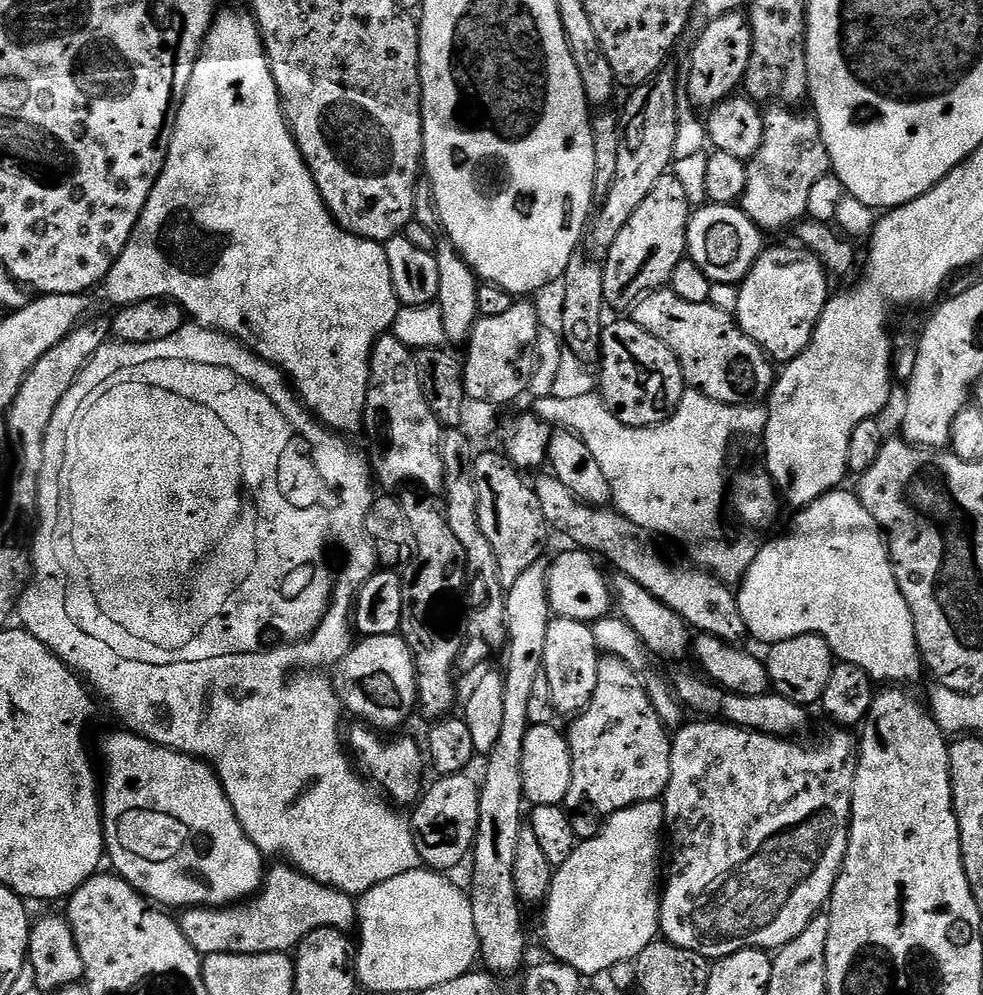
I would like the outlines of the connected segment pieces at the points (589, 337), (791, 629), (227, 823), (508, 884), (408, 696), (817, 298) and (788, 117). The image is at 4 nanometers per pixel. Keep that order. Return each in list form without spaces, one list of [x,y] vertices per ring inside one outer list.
[[[577,254],[570,258],[562,277],[564,284],[564,305],[560,308],[560,328],[564,331],[564,345],[583,364],[592,366],[600,359],[600,339],[606,323],[604,302],[604,266],[591,255]]]
[[[833,490],[827,492],[822,498],[818,498],[813,504],[806,508],[801,508],[795,513],[792,520],[792,529],[785,536],[780,536],[777,540],[772,540],[769,544],[761,543],[756,556],[750,562],[748,571],[744,573],[738,584],[738,595],[736,601],[742,610],[744,627],[749,637],[756,640],[765,640],[765,645],[777,644],[779,640],[794,638],[795,636],[820,636],[832,651],[833,657],[837,661],[858,666],[868,675],[873,682],[879,682],[884,686],[900,686],[903,680],[916,680],[922,673],[922,661],[920,659],[920,647],[916,644],[914,634],[914,618],[910,614],[910,606],[906,606],[906,598],[902,598],[902,590],[898,590],[898,582],[894,578],[892,563],[888,557],[888,545],[884,542],[884,534],[880,527],[874,522],[874,518],[862,506],[859,495],[855,491],[844,492],[845,490]]]
[[[119,730],[112,732],[104,740],[100,752],[104,755],[104,772],[102,768],[102,819],[104,821],[104,846],[107,859],[112,859],[115,875],[121,876],[123,880],[136,889],[141,896],[160,906],[167,906],[169,909],[183,910],[186,908],[226,908],[237,902],[247,901],[260,891],[260,885],[264,883],[266,875],[265,853],[250,842],[246,830],[238,822],[236,812],[228,796],[224,793],[219,778],[211,764],[201,760],[199,756],[188,756],[185,752],[176,752],[173,748],[163,748],[161,744],[155,744],[145,736],[137,736],[131,730]]]
[[[537,562],[523,571],[518,582],[506,590],[504,609],[508,639],[502,665],[506,686],[504,718],[498,742],[494,750],[487,753],[489,766],[480,784],[480,821],[470,853],[470,899],[474,910],[474,930],[480,943],[479,959],[487,971],[501,978],[508,978],[511,972],[519,973],[525,967],[524,916],[520,913],[520,895],[514,890],[514,854],[518,850],[518,830],[522,823],[520,811],[526,808],[522,786],[522,742],[526,742],[530,727],[528,719],[534,681],[537,674],[544,671],[543,654],[550,621],[547,587],[548,569]]]
[[[403,636],[363,637],[353,643],[348,653],[335,665],[335,672],[331,682],[336,696],[347,711],[349,708],[360,719],[357,721],[384,733],[402,727],[411,718],[412,712],[414,716],[418,704],[416,667]]]
[[[769,247],[761,252],[738,285],[740,293],[736,296],[734,307],[740,329],[776,362],[798,358],[802,350],[806,350],[818,318],[830,299],[830,276],[824,265],[803,247],[795,247]]]
[[[772,106],[764,112],[764,133],[758,154],[747,161],[746,190],[742,194],[739,208],[765,233],[780,232],[783,228],[799,225],[807,217],[810,206],[810,190],[818,178],[829,175],[832,163],[826,150],[826,142],[820,137],[820,124],[815,115],[799,116],[799,111],[788,106]]]

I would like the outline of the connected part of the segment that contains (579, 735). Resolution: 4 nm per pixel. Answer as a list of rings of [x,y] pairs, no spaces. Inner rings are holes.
[[[605,655],[597,666],[597,686],[593,697],[571,722],[572,729],[567,729],[566,735],[572,751],[572,777],[570,794],[566,794],[563,803],[569,813],[585,812],[588,816],[607,818],[623,808],[663,797],[670,782],[670,732],[654,710],[652,698],[641,677],[632,671],[629,664],[616,656]]]

